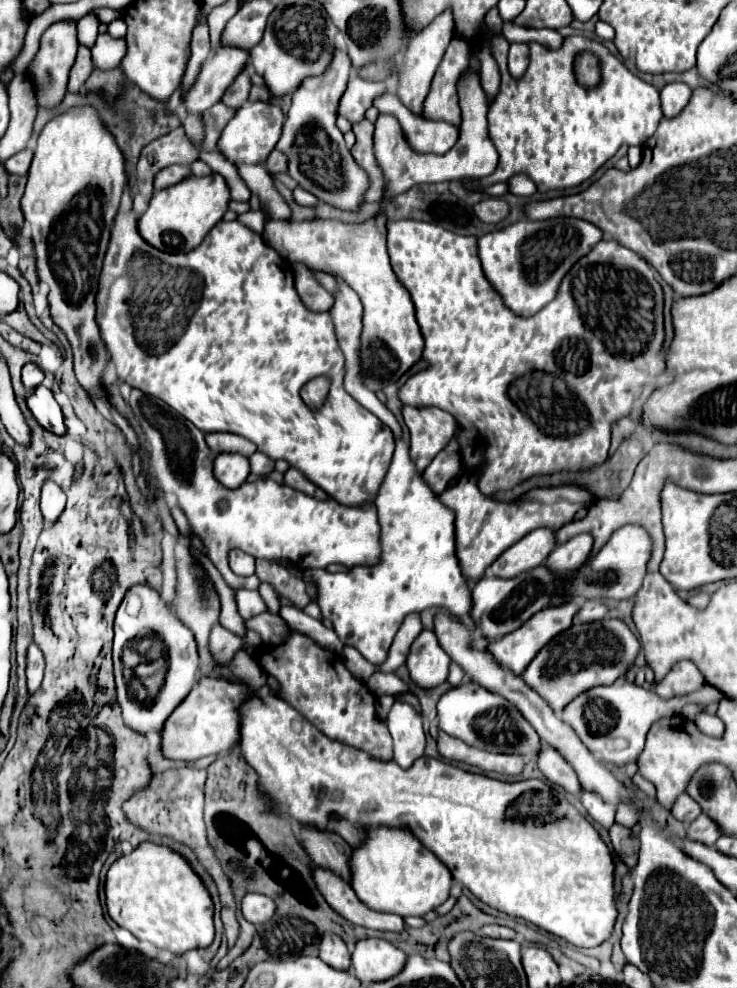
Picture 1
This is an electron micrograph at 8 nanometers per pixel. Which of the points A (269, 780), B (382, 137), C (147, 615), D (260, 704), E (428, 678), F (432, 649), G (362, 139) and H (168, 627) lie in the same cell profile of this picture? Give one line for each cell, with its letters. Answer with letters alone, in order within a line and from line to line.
A D
B
C H
E F
G

